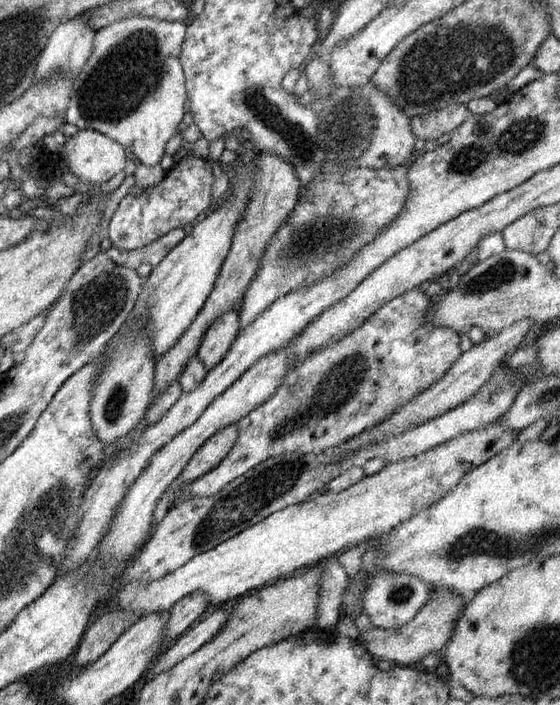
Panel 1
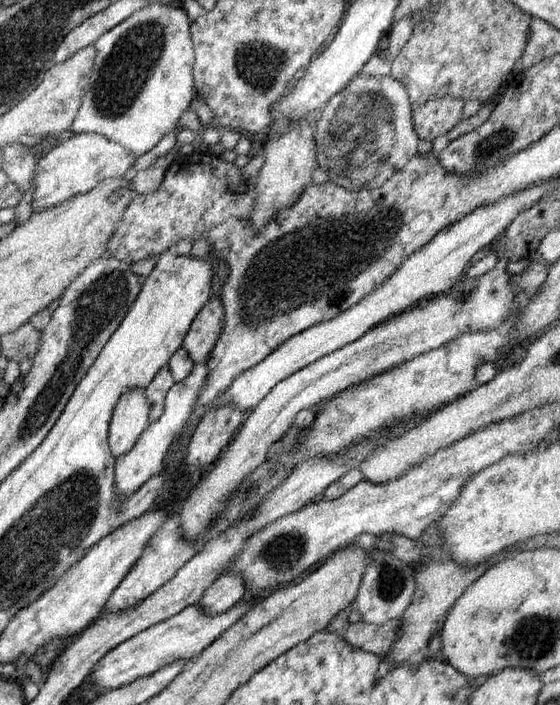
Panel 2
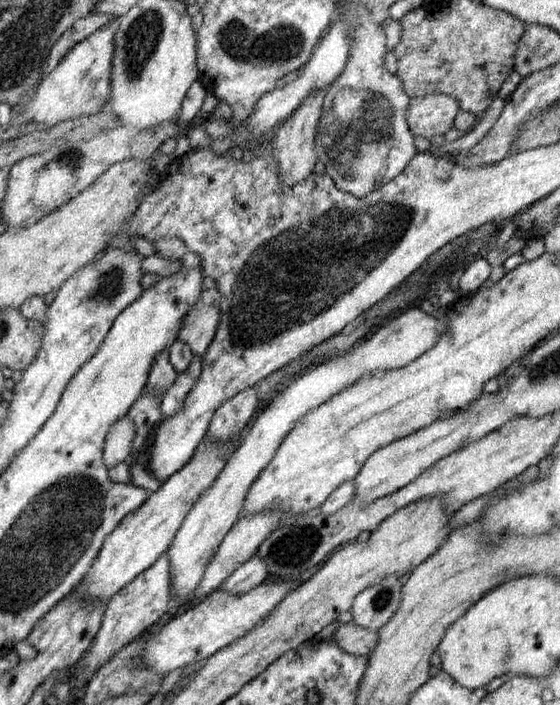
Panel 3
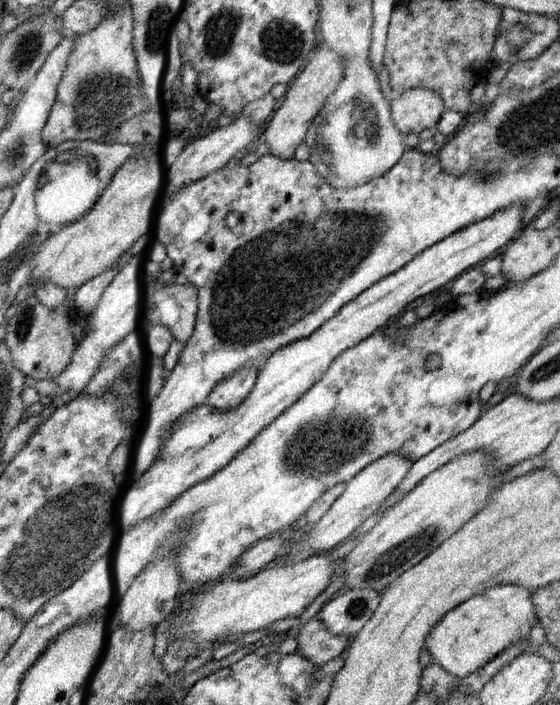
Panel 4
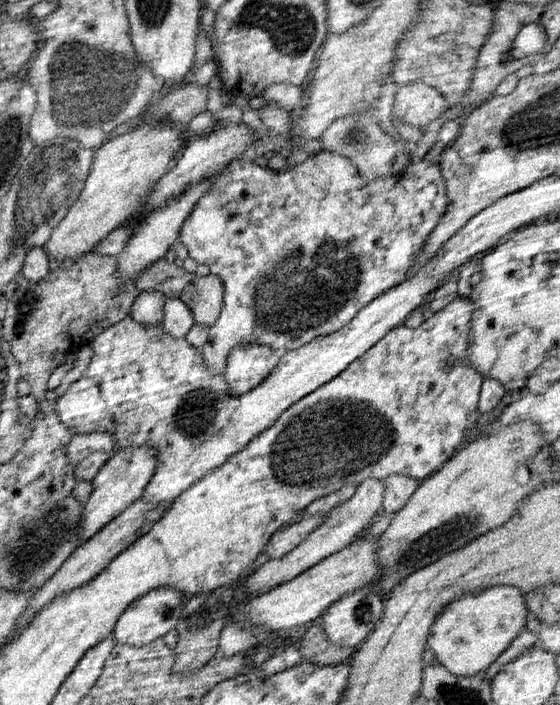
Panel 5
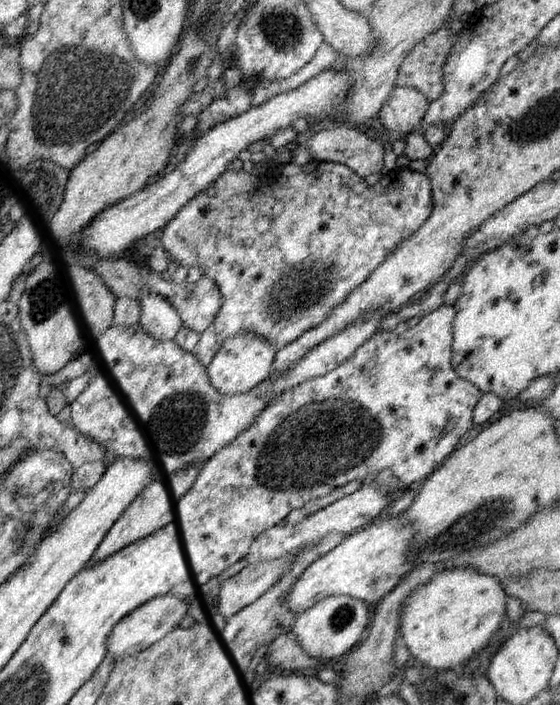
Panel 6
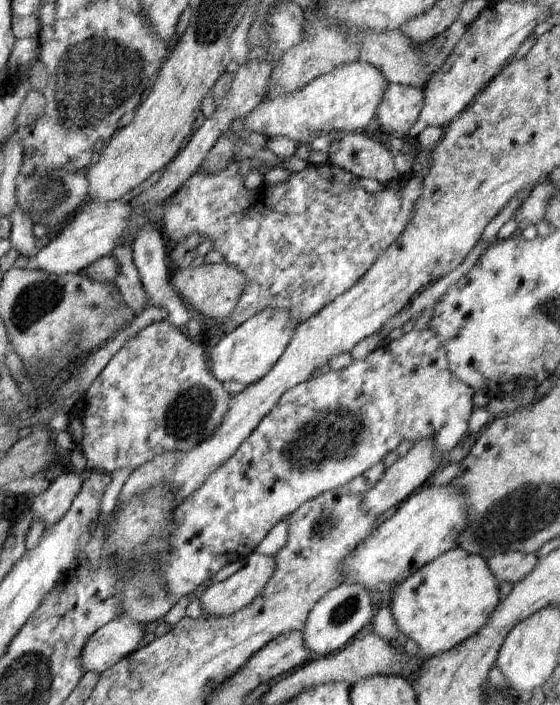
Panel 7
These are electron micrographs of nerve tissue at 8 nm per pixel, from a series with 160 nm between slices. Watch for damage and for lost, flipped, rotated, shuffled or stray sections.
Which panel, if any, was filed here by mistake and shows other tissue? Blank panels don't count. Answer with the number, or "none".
none

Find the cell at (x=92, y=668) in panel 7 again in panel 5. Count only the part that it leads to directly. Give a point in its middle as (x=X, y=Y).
(x=149, y=618)

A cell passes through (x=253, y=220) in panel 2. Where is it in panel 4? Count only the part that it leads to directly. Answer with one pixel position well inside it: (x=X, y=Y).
(x=287, y=128)

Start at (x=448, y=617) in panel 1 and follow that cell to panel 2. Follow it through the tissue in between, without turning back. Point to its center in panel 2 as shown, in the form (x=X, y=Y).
(x=379, y=639)

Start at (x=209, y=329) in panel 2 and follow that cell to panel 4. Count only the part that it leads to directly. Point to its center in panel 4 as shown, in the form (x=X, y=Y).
(x=174, y=306)

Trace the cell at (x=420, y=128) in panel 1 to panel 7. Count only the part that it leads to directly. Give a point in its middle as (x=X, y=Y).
(x=400, y=107)

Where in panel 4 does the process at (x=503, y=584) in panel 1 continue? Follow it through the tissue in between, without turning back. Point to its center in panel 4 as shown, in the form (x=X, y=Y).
(x=467, y=637)

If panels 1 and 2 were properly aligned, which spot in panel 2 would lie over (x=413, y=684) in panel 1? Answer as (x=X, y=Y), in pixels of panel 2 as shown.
(x=414, y=674)

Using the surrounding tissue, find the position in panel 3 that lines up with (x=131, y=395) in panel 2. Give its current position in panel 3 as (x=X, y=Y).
(x=127, y=397)

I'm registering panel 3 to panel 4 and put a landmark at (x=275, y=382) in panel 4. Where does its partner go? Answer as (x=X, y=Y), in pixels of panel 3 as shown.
(x=281, y=386)

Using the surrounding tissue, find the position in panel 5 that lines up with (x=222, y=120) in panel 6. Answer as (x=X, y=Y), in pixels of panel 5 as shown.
(x=233, y=114)

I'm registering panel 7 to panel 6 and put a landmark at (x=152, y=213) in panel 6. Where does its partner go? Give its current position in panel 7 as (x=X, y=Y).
(x=163, y=208)

